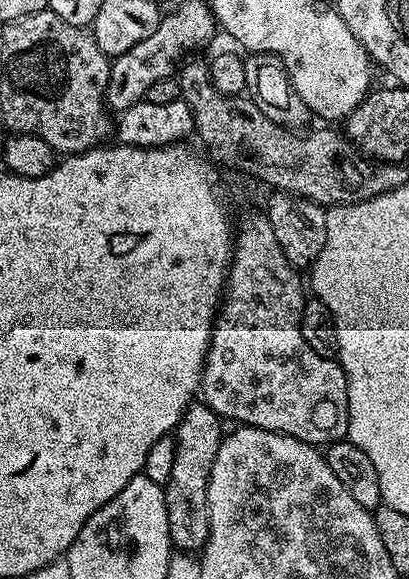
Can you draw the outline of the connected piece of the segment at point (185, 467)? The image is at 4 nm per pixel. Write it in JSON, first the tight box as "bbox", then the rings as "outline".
{"bbox":[163,401,223,553],"outline":[[[194,401],[183,413],[175,428],[175,466],[171,477],[163,484],[167,505],[169,542],[178,552],[200,553],[209,540],[209,478],[215,453],[223,438],[223,420],[204,401]]]}

